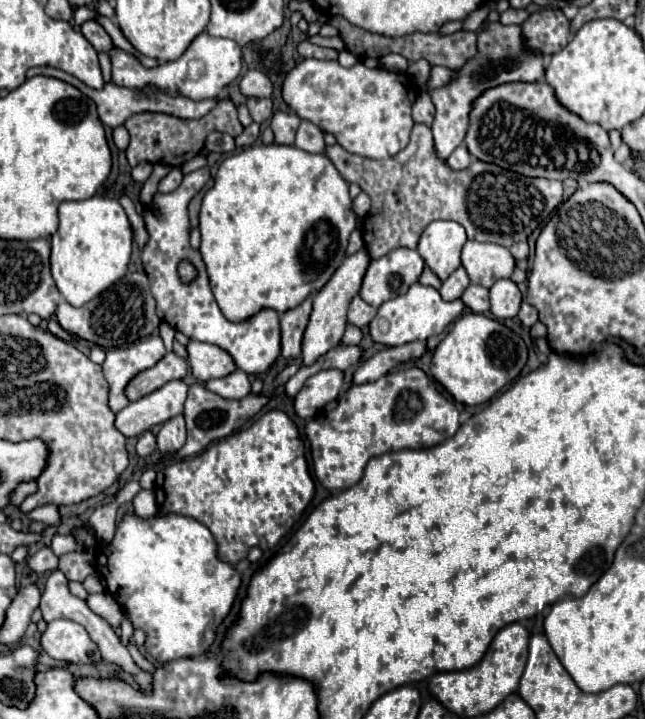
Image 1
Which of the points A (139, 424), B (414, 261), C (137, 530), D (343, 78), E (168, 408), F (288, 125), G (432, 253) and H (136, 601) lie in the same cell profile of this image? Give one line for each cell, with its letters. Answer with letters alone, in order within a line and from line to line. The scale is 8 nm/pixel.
A E
B
C H
D
F
G

